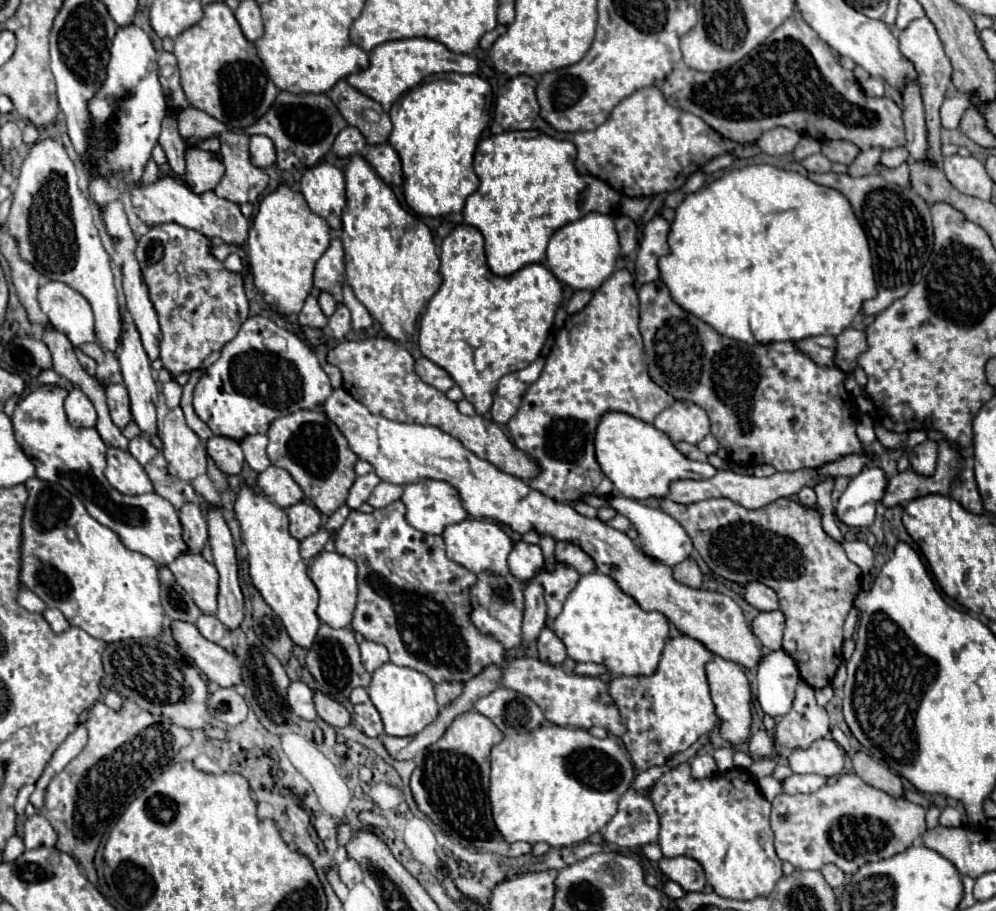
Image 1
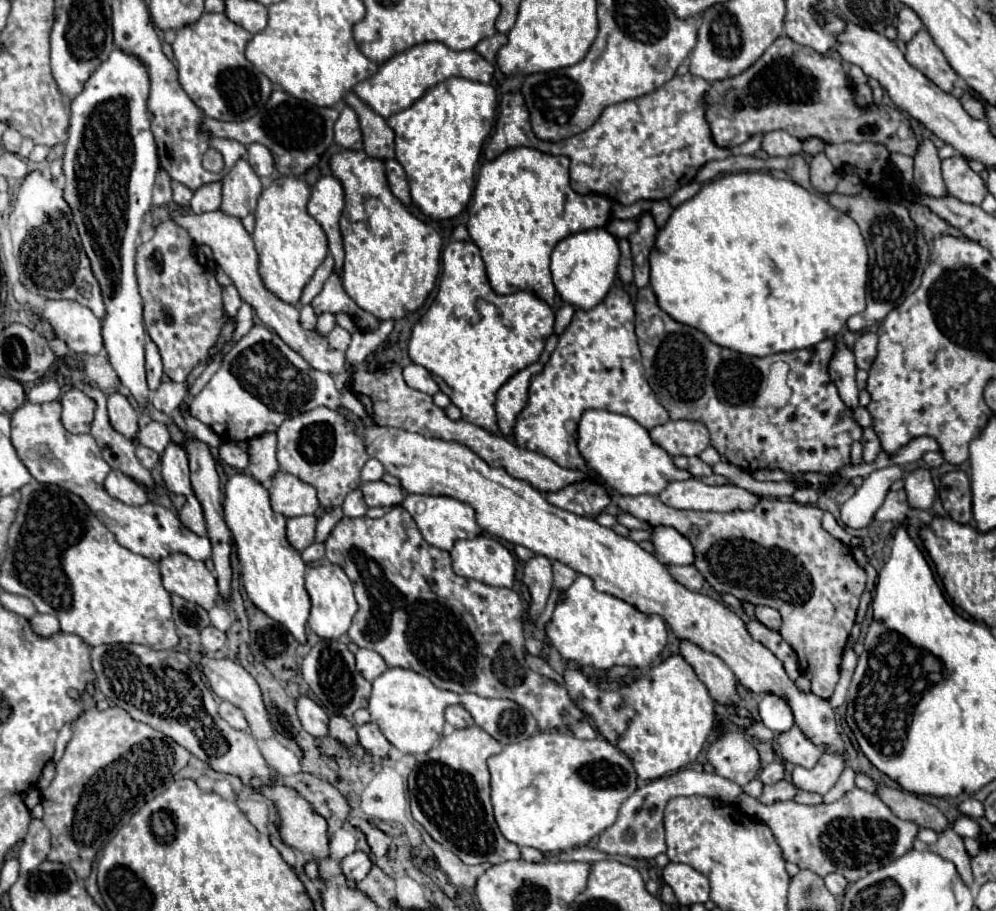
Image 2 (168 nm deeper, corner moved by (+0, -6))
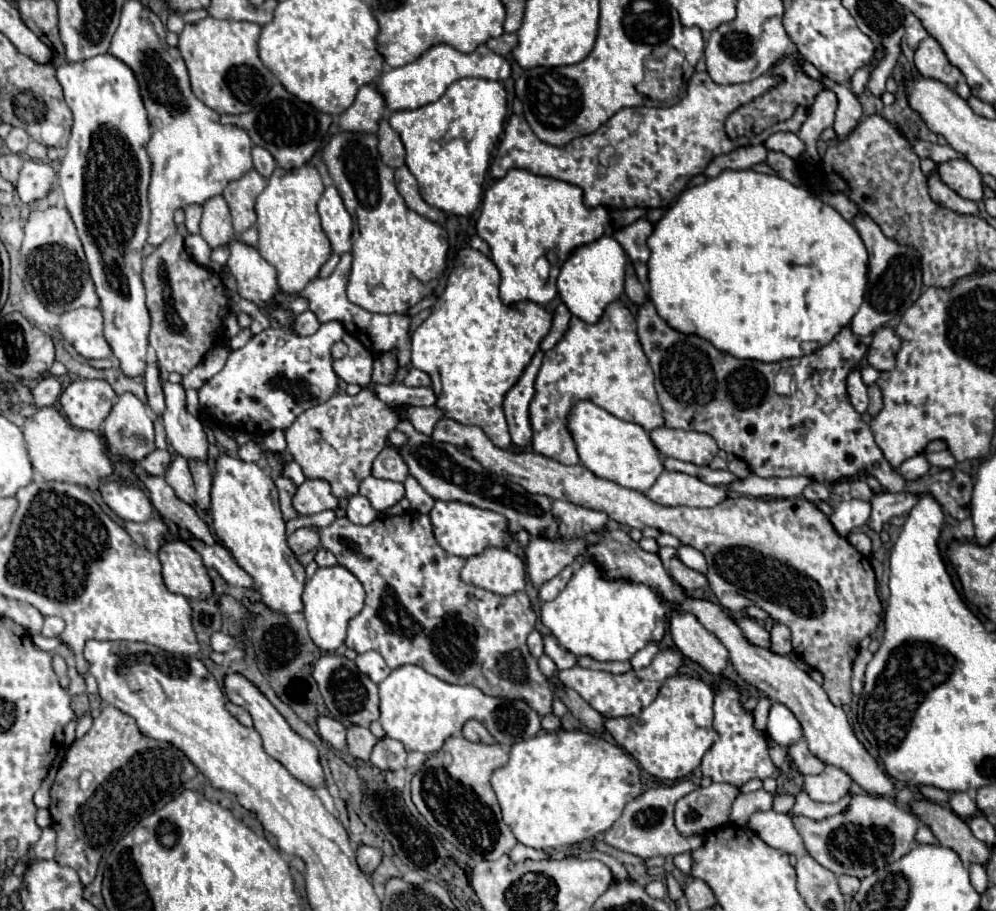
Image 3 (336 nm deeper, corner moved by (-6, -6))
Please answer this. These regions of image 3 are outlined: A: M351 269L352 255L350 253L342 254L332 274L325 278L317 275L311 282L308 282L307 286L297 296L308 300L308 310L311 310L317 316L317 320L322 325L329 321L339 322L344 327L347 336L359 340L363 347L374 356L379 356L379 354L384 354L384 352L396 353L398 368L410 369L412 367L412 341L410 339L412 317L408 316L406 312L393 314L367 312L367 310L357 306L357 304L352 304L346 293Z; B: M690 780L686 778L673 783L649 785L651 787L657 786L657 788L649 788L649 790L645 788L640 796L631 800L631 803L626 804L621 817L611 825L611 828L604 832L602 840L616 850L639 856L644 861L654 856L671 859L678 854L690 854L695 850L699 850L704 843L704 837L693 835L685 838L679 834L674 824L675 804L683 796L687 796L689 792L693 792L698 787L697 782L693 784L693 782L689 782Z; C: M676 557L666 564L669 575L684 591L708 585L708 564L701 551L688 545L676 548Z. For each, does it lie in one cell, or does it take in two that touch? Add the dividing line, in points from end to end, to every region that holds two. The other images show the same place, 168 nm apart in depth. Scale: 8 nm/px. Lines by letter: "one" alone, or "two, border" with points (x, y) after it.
A: one
B: one
C: two, border (676, 557), (689, 567), (705, 575)

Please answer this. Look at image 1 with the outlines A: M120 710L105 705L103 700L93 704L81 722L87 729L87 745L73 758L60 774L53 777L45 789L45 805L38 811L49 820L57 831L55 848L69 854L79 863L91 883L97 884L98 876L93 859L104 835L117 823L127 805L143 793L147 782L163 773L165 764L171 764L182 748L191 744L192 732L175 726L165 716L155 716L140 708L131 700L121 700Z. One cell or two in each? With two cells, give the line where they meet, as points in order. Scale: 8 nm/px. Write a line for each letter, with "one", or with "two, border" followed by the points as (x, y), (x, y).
A: one

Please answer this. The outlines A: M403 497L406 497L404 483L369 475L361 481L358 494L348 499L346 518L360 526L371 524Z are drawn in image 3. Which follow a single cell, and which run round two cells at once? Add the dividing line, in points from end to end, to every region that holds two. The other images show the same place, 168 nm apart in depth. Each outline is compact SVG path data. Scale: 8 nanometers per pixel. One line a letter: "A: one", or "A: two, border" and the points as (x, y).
A: two, border (358, 494), (362, 495), (380, 514)

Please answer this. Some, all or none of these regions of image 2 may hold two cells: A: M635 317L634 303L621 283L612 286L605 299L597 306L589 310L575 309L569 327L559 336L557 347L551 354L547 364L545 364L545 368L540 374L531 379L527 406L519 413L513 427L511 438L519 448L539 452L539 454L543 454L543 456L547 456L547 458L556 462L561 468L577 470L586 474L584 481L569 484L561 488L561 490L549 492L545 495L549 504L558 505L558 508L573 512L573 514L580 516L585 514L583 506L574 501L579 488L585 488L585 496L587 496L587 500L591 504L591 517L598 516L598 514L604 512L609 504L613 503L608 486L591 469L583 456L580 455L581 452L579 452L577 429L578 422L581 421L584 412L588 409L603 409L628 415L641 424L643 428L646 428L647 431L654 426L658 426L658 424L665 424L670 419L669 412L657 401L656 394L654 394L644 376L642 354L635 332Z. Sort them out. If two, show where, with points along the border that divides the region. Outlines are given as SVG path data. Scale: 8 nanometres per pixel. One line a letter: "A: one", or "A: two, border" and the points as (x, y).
A: one

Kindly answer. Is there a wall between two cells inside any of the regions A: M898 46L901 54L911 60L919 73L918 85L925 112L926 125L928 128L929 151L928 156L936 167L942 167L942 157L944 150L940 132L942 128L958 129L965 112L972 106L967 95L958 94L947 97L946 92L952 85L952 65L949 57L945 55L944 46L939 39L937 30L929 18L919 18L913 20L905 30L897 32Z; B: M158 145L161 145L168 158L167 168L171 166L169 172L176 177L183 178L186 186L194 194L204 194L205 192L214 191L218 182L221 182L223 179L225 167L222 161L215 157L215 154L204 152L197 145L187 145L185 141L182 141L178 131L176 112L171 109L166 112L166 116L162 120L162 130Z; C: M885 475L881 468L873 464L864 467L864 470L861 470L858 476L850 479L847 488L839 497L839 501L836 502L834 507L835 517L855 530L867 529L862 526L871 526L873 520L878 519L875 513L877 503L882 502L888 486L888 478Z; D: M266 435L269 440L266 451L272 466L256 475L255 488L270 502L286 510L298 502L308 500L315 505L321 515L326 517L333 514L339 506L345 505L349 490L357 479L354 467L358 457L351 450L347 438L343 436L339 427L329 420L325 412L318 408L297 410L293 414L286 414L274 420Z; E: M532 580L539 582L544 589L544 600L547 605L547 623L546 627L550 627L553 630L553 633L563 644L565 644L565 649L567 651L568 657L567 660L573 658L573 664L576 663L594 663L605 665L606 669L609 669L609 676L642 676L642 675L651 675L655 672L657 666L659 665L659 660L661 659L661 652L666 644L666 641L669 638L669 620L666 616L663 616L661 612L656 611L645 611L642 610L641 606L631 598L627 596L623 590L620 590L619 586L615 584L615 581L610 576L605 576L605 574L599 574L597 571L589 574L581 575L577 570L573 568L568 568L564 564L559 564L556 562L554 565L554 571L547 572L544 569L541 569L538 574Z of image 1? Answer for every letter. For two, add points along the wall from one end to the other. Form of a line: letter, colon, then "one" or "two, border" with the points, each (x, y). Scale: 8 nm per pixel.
A: two, border (946, 98), (941, 103), (939, 109), (939, 121), (942, 127)
B: two, border (188, 145), (184, 153), (185, 172), (183, 177)
C: one
D: two, border (272, 465), (282, 467), (302, 489), (306, 499)
E: two, border (581, 575), (565, 598), (562, 609), (554, 618), (550, 627)

